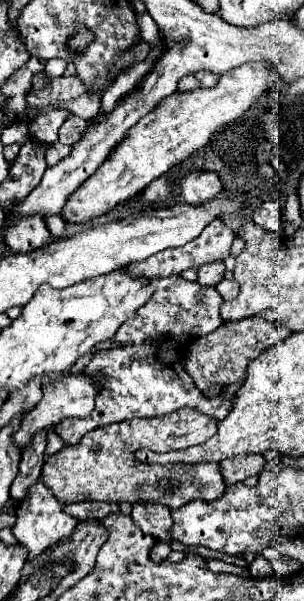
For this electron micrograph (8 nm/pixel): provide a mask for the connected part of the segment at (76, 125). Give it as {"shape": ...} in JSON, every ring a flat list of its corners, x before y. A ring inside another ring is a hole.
{"shape":[[80,117,66,119,64,125,60,127,60,137,58,137,58,141,64,143,64,145,76,143,76,139,80,139,80,131,84,131,86,125,88,125,88,121,84,121,84,119,80,119]]}

